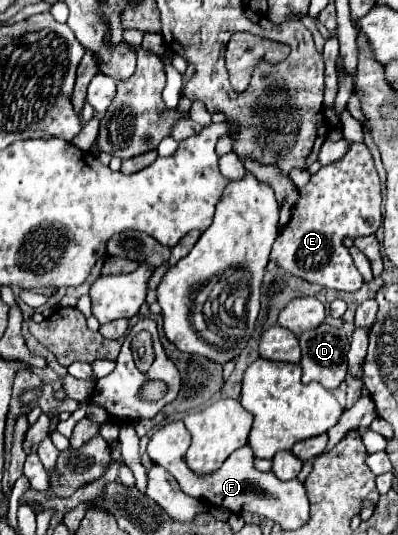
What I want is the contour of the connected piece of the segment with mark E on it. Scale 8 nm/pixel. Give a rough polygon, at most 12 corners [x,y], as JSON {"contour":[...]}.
{"contour":[[367,145],[303,189],[277,165],[241,163],[269,181],[281,223],[277,267],[357,291],[343,239],[381,225],[381,183]]}

